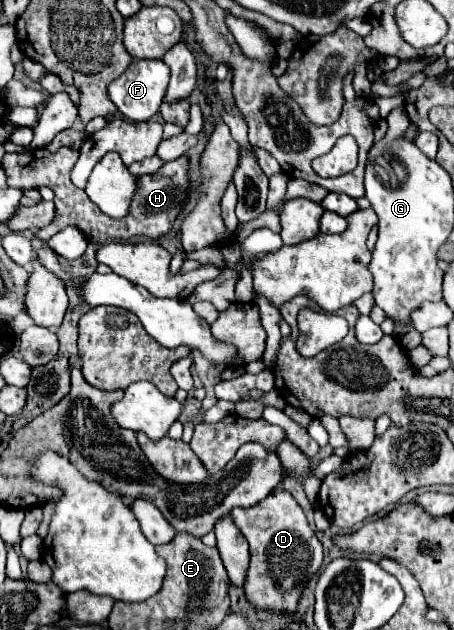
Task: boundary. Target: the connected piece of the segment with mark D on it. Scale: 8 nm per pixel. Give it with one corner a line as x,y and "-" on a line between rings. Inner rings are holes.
288,490
266,496
256,506
230,512
234,524
250,544
250,568
244,584
248,602
264,612
296,612
308,580
322,568
322,544
310,528
304,510

